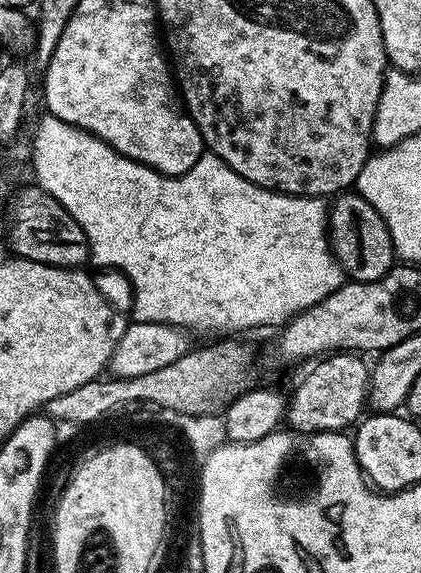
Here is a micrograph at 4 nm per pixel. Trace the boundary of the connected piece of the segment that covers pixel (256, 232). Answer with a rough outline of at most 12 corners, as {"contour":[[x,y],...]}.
{"contour":[[43,113],[34,182],[136,323],[279,329],[345,282],[326,198],[168,177]]}

